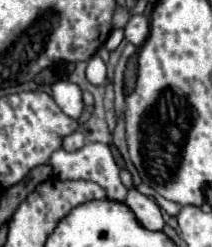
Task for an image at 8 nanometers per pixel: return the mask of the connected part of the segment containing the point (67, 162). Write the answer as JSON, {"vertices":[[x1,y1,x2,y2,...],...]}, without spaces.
{"vertices":[[99,142,85,144,77,154,55,156,55,176,61,180,91,180,105,188,107,198,125,202,127,188,119,180,119,166,109,148]]}

